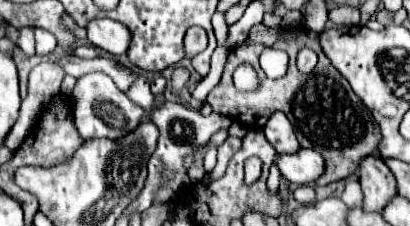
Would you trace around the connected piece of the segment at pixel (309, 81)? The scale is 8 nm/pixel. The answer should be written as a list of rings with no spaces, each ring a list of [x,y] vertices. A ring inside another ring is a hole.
[[[296,26],[290,28],[296,34],[284,40],[276,40],[274,48],[286,50],[290,56],[290,64],[288,64],[288,72],[286,76],[278,78],[278,80],[270,80],[266,76],[262,76],[262,86],[256,92],[238,92],[232,84],[232,72],[238,64],[242,62],[250,62],[256,70],[260,70],[258,64],[258,56],[264,50],[262,44],[248,44],[242,42],[238,48],[232,48],[228,54],[228,62],[224,66],[224,74],[220,84],[208,94],[206,102],[212,106],[214,112],[220,114],[230,114],[232,120],[240,122],[246,128],[260,128],[268,122],[268,118],[274,112],[279,110],[288,116],[288,120],[292,122],[296,136],[300,140],[302,148],[312,148],[318,150],[324,156],[326,162],[326,172],[318,178],[316,184],[326,186],[330,182],[338,182],[342,178],[348,178],[350,174],[354,174],[358,170],[358,162],[366,156],[370,156],[376,148],[378,142],[382,140],[378,124],[374,122],[370,110],[362,104],[362,100],[354,94],[354,90],[350,88],[350,84],[346,82],[346,78],[330,64],[330,60],[326,58],[326,54],[320,48],[320,34],[304,28],[304,26]],[[300,48],[312,48],[318,54],[318,64],[316,70],[312,74],[302,74],[296,70],[296,54]]]

